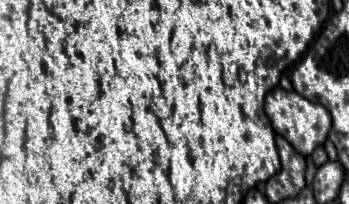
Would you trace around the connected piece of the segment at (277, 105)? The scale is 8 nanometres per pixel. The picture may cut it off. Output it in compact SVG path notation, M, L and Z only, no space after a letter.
M276 86L274 90L270 90L266 94L264 112L270 118L274 132L284 136L296 148L296 152L300 152L302 156L310 156L312 150L318 144L322 144L330 132L330 114L322 104L314 104L314 102L306 100L304 96L300 96L296 92L288 92L280 86Z

